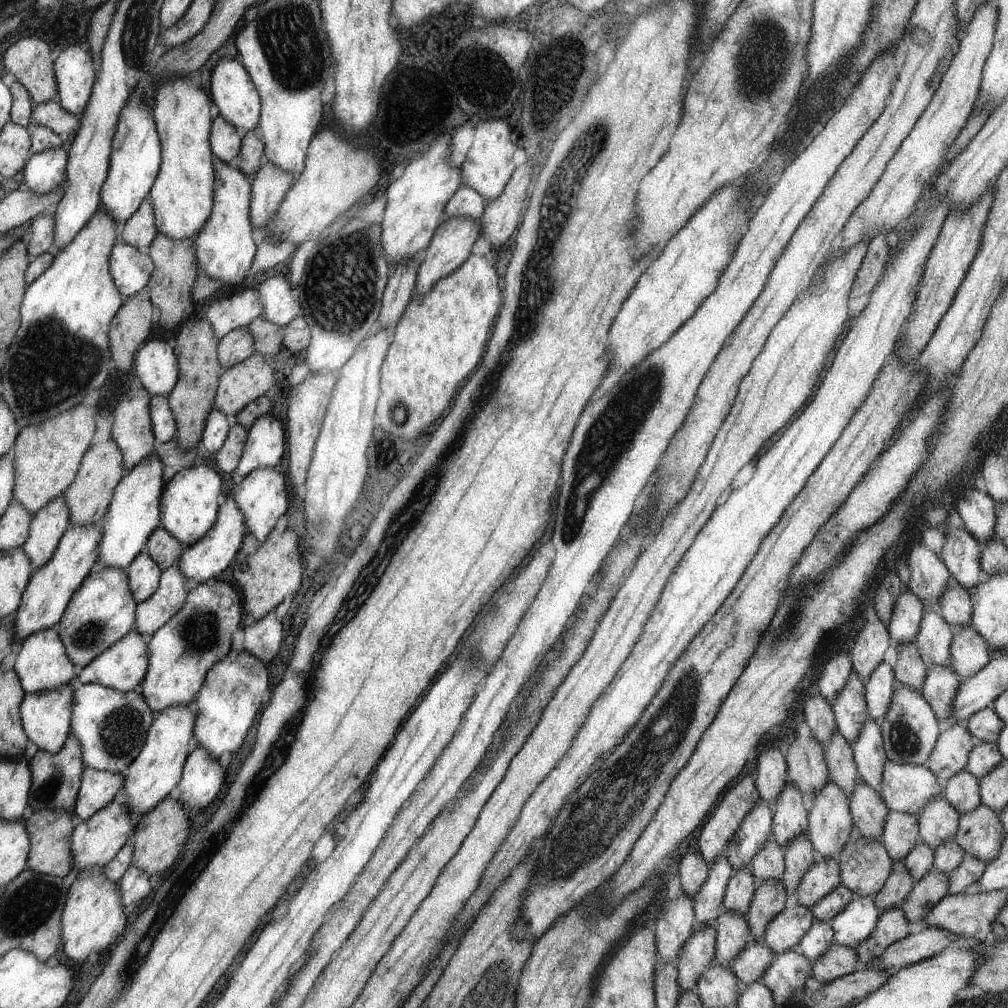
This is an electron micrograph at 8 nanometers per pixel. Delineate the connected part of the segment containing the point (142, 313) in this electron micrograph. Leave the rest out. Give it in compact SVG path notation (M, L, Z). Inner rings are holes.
M140 297L122 306L109 330L112 367L120 372L132 370L133 356L150 336L152 330L152 308L149 301Z

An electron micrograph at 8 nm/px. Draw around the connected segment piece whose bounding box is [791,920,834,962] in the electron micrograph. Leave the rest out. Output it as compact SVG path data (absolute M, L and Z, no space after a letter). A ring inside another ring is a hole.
M815 920L804 938L791 949L796 954L805 956L810 962L814 962L830 948L833 934L834 931L829 922Z

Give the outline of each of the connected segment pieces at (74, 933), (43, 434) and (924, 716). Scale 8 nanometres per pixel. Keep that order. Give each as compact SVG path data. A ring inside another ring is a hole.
M90 867L89 870L80 871L69 888L65 908L62 911L64 947L61 957L76 964L80 960L86 960L92 950L98 956L98 952L110 948L120 938L128 922L121 898L118 884L105 875L104 868Z
M83 403L62 412L53 419L45 420L41 425L32 425L20 429L14 447L14 466L16 476L14 498L35 515L52 499L64 495L77 478L81 460L90 448L90 440L96 430L96 418L100 407Z
M899 684L892 697L887 715L880 722L880 728L888 761L925 766L930 753L937 746L938 737L944 727L923 694L909 686Z

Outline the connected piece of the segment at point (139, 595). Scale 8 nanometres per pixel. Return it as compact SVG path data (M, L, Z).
M145 550L124 571L129 575L129 587L138 603L144 603L160 586L161 567Z

